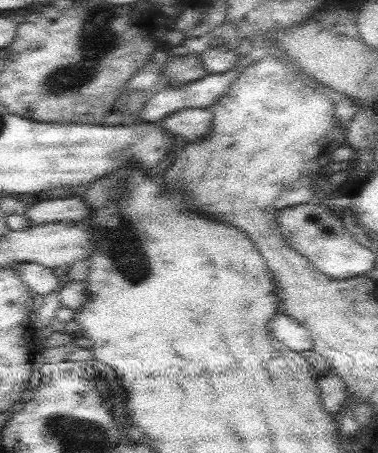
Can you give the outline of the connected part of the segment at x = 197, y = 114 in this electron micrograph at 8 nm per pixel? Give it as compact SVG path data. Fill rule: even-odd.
M209 107L181 109L167 115L159 122L165 130L182 135L185 143L204 139L212 127L213 113Z

